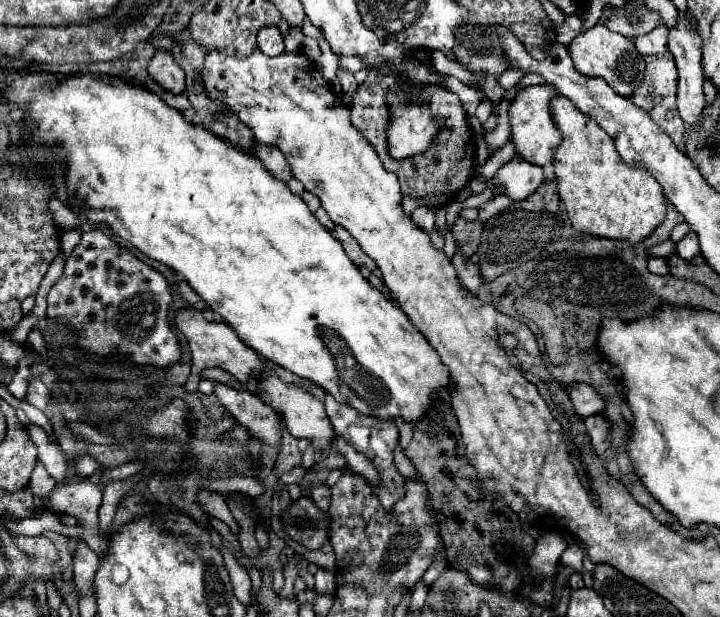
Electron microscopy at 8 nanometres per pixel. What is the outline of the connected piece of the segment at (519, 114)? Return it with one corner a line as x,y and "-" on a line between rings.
548,83
544,85
532,85
532,87
524,87
522,91
518,91
518,95
514,97
508,113
510,113
510,125
512,125
512,139
516,143
516,153
520,157
524,157
530,163
536,165
546,165
554,159
554,151
562,141
562,133
552,117
552,97
556,95
556,89

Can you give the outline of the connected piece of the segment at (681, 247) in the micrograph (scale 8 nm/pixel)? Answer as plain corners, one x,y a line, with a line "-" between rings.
690,231
684,239
678,241
676,253
678,253
682,259
694,259
694,257
700,253
700,243
698,243
698,237
696,237
694,231

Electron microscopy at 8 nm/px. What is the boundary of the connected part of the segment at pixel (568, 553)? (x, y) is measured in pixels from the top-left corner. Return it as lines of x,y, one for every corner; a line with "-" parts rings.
578,543
568,545
566,551
564,551
562,557
560,557
562,565
568,565
568,567
580,571
584,577
588,577
588,573
584,573
584,569
582,569
582,559
584,559
584,553
582,553
582,547
580,547

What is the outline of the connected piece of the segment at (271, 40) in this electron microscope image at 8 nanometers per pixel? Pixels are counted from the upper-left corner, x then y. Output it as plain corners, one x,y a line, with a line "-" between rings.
266,27
258,35
258,49
268,57
278,57
284,53
284,37
278,27

